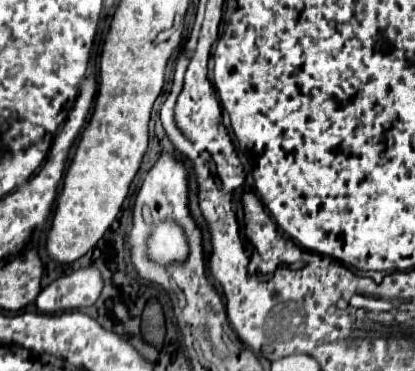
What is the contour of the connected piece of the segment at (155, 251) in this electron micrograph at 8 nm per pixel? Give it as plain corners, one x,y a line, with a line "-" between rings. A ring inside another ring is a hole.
172,221
158,223
148,239
148,255
160,265
184,261
188,255
188,243
180,225

